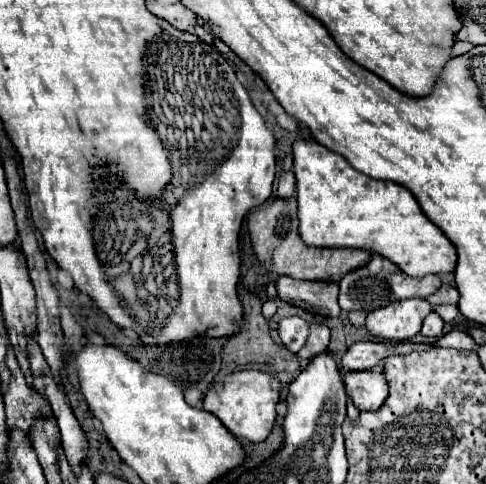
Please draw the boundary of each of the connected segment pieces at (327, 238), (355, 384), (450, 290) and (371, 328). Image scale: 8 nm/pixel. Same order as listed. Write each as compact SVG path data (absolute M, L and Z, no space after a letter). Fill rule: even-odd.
M296 140L292 152L298 192L298 234L306 246L368 250L396 262L400 270L416 278L454 272L456 250L452 242L424 216L408 188L364 176L344 156L314 140Z
M348 372L348 376L344 376L344 384L348 382L348 396L352 398L354 406L358 410L378 410L384 400L388 398L388 384L386 378L380 372Z
M442 284L440 292L426 298L430 304L458 304L458 290L450 284Z
M410 298L404 302L394 302L366 316L366 330L382 340L402 342L410 340L420 332L422 320L432 312L426 300Z

